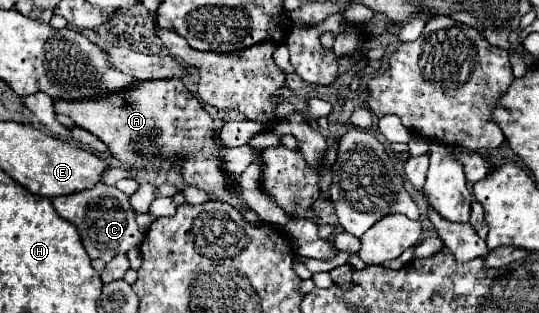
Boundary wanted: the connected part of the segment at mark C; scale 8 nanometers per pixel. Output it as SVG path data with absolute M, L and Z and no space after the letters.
M97 185L95 189L83 193L55 197L53 207L61 219L73 223L79 229L83 247L91 259L103 259L109 263L115 255L137 249L143 241L143 235L135 223L135 211L131 209L129 199L117 187Z

